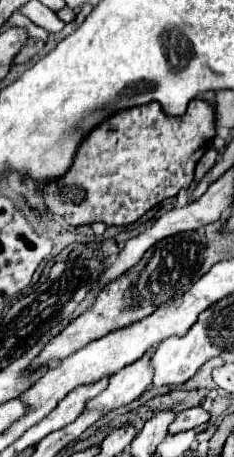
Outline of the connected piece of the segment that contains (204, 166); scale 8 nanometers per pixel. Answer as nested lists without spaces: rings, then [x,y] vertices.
[[[210,147],[204,155],[202,155],[202,159],[198,161],[198,165],[196,165],[196,177],[194,177],[194,183],[192,183],[192,189],[196,187],[196,183],[204,177],[204,173],[216,163],[216,157],[218,157],[218,151],[214,149],[214,147]]]

